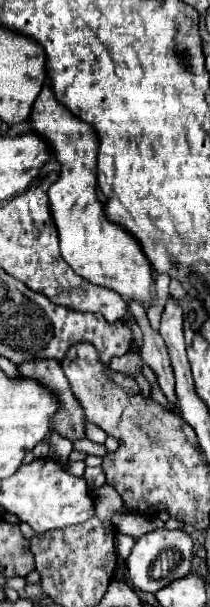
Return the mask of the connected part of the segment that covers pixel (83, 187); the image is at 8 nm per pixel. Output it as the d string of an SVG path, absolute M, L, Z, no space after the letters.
M44 86L32 110L32 128L52 144L56 160L62 164L60 178L50 186L50 210L58 228L59 247L66 264L84 280L118 292L124 300L152 302L152 268L138 242L120 226L104 218L102 204L96 196L96 150L100 146L96 132L86 122L68 114L56 102L50 86Z

